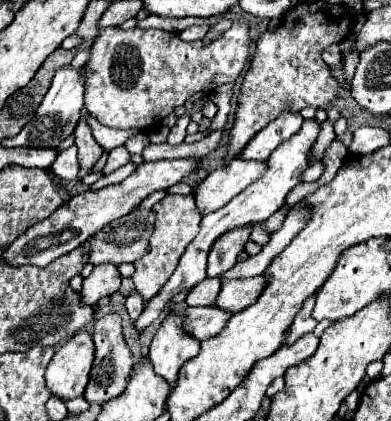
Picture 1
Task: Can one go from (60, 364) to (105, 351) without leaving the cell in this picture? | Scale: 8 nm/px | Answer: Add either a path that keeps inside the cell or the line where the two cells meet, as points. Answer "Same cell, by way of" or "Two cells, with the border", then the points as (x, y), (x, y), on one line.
Two cells, with the border (83, 397), (83, 395), (85, 394), (86, 386), (89, 382), (90, 370), (92, 369), (93, 361), (95, 358), (95, 344), (91, 332)

